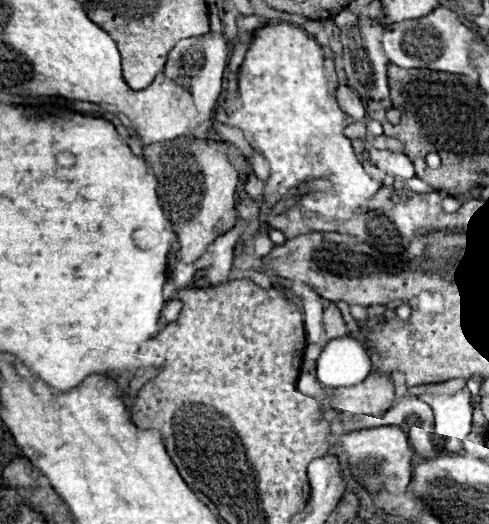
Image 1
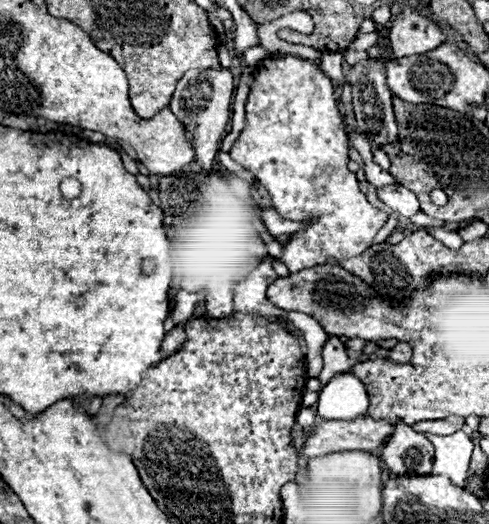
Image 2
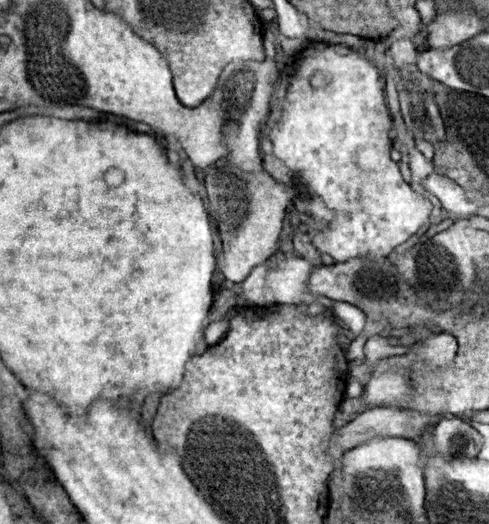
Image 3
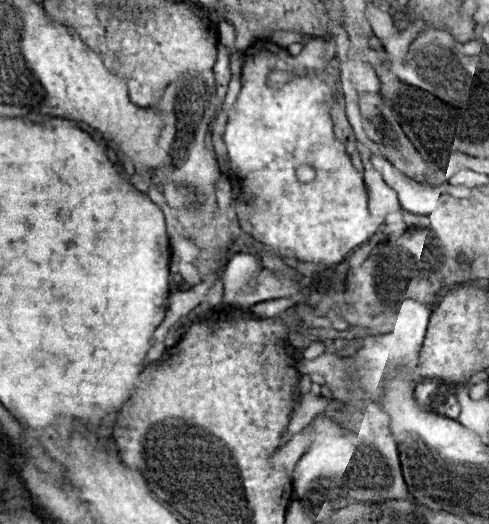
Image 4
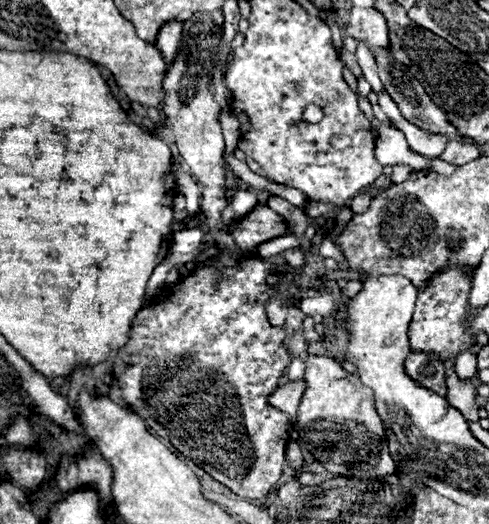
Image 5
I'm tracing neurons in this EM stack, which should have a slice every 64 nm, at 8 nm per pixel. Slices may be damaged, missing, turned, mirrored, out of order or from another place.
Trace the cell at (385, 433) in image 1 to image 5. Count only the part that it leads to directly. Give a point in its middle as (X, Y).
(337, 419)

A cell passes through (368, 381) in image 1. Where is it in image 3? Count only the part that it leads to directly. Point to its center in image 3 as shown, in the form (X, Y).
(380, 421)

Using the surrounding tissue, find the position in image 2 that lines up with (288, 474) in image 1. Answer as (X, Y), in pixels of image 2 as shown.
(259, 496)

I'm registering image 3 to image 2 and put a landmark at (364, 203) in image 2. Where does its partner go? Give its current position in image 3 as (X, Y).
(408, 192)

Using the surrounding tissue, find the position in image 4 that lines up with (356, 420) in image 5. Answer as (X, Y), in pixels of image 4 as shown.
(369, 445)

